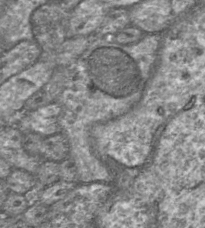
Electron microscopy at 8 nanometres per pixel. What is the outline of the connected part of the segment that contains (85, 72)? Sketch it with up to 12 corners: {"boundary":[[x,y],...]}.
{"boundary":[[162,34],[97,38],[57,101],[79,183],[113,183],[90,130],[142,98]]}

